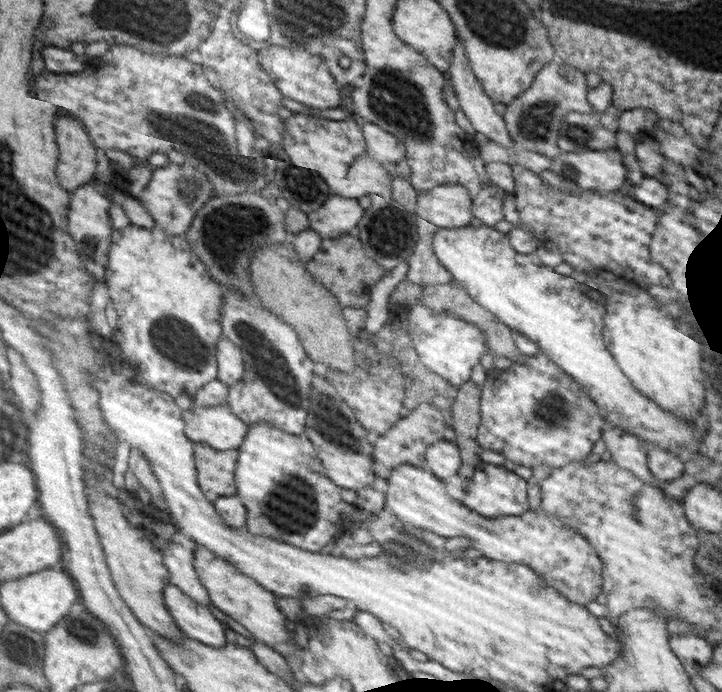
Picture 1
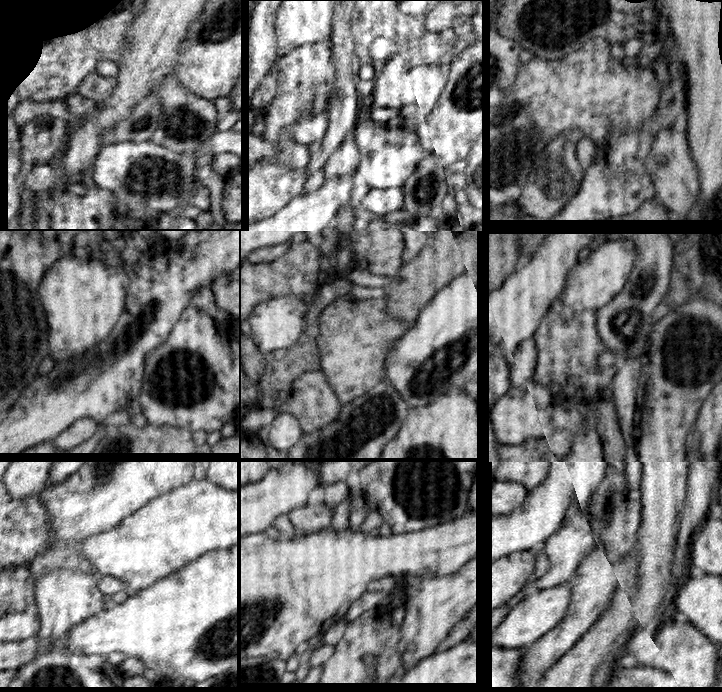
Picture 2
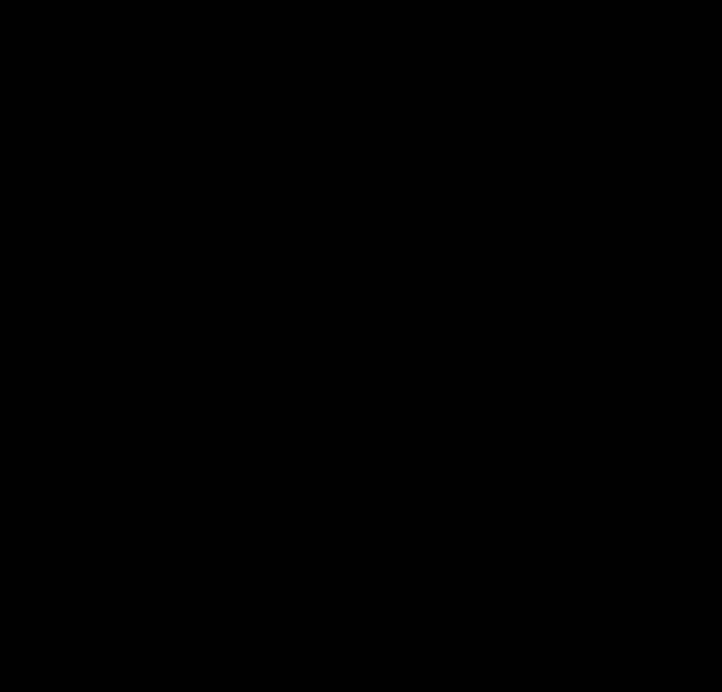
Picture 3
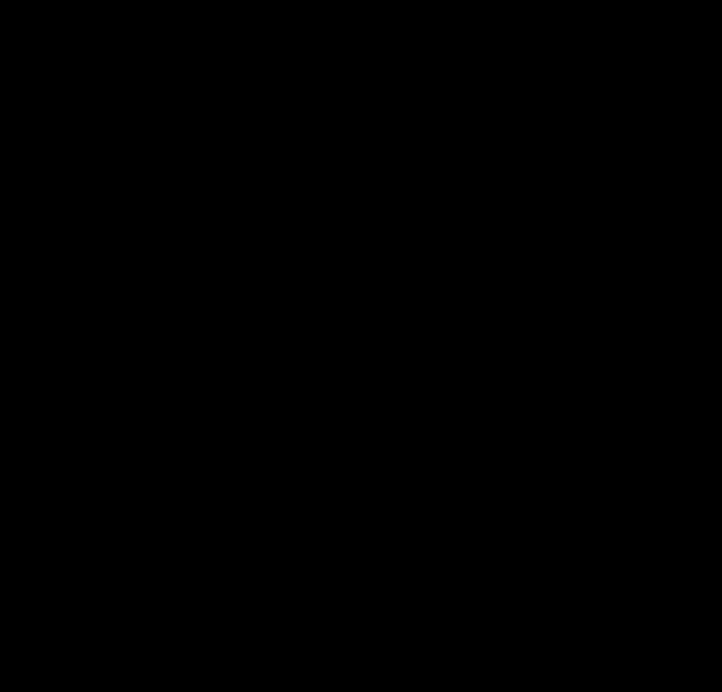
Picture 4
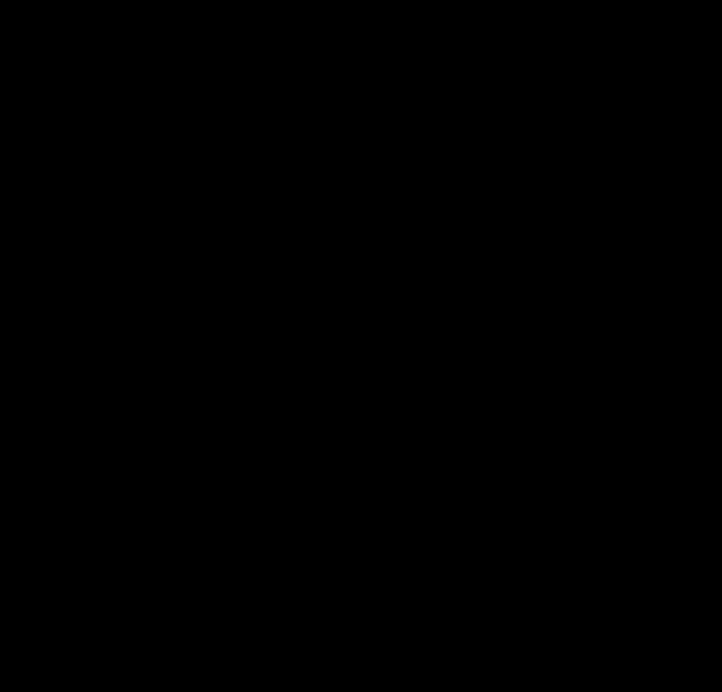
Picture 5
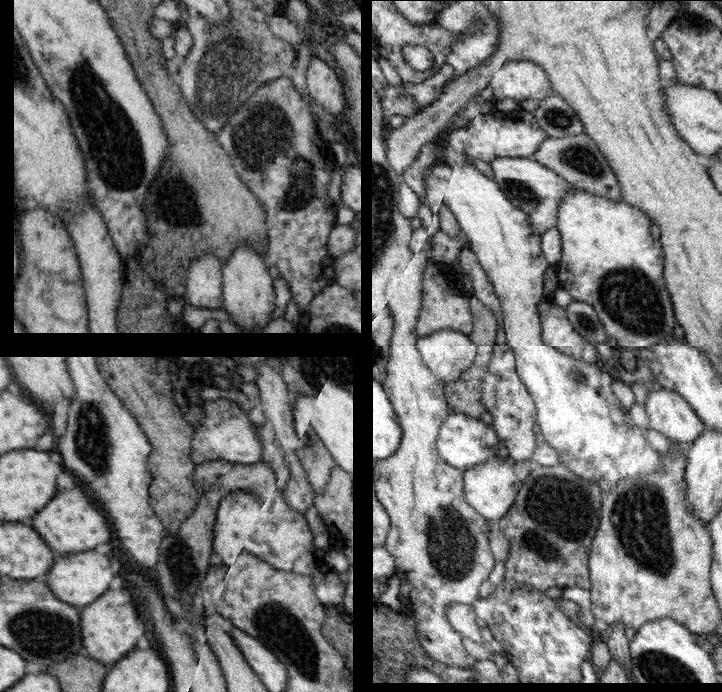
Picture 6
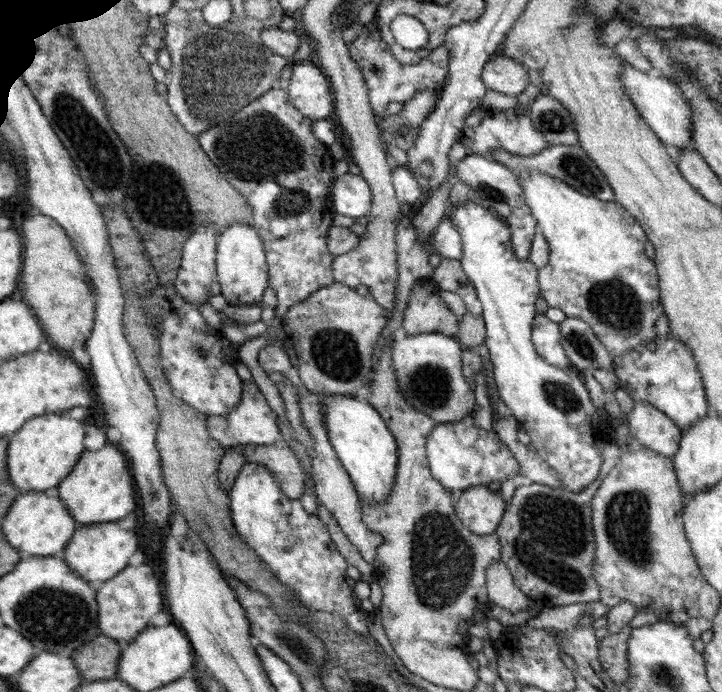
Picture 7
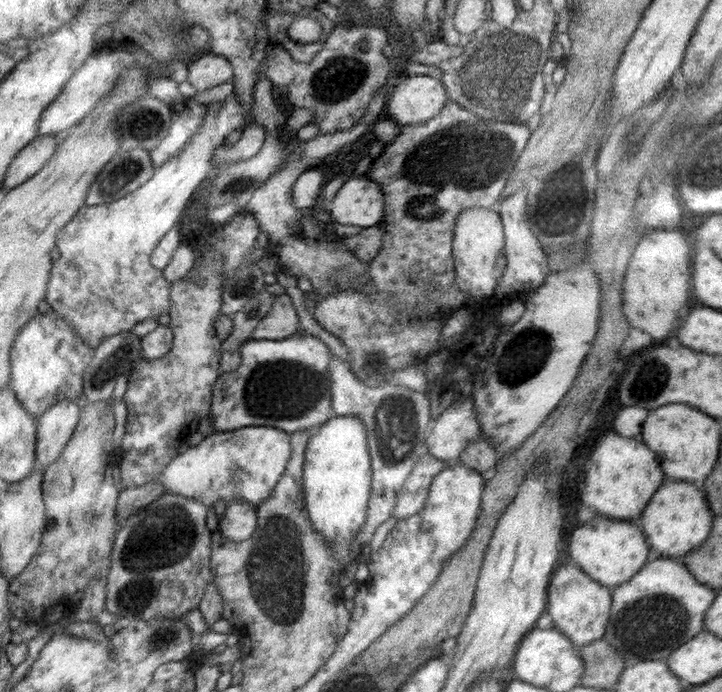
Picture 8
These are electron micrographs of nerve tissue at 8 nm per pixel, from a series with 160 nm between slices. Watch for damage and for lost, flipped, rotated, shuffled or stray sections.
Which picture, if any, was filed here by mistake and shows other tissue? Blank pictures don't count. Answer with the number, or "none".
none

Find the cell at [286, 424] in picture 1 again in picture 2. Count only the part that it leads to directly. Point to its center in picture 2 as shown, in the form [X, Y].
[447, 348]

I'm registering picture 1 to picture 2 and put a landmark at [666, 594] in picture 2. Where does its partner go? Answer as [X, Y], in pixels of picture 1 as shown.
[100, 580]

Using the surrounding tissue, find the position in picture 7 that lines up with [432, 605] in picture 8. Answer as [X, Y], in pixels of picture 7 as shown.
[282, 597]

